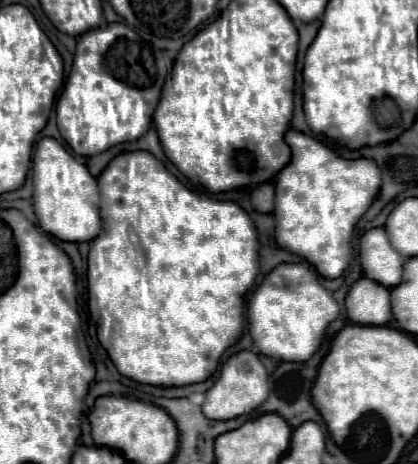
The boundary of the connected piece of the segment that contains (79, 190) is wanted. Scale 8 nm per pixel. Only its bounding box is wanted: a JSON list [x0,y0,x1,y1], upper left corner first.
[33,138,101,242]

